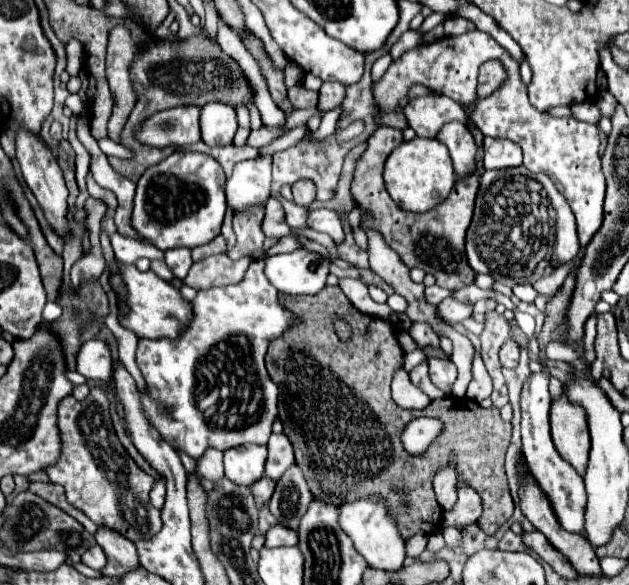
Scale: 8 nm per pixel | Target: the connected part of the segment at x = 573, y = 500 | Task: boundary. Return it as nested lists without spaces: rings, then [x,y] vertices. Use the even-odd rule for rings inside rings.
[[[548,371],[544,373],[534,373],[530,379],[526,379],[520,405],[522,405],[522,451],[526,465],[532,473],[532,477],[538,481],[542,491],[548,495],[550,505],[554,509],[554,515],[558,523],[566,531],[574,531],[578,535],[586,537],[584,529],[584,509],[586,509],[586,489],[584,489],[584,479],[566,463],[552,441],[550,435],[550,393],[548,393]]]

